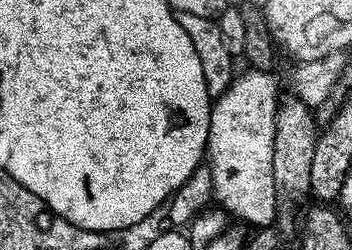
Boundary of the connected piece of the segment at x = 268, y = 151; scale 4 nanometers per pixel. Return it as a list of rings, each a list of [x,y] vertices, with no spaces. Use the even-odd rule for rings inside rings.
[[[247,69],[246,72],[235,75],[229,86],[214,101],[211,110],[210,128],[208,129],[206,164],[207,168],[195,170],[172,195],[167,203],[168,218],[173,227],[184,228],[192,219],[209,205],[212,192],[215,202],[231,217],[238,217],[254,226],[271,227],[276,220],[277,188],[274,184],[274,128],[276,127],[277,108],[280,103],[278,82],[275,73],[264,70]]]

